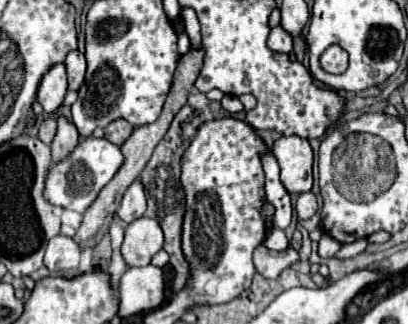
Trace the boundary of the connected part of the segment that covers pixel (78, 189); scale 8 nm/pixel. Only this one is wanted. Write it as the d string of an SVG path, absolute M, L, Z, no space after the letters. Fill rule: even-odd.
M87 137L75 147L75 151L65 161L51 165L47 185L45 185L45 197L51 205L59 205L59 207L65 207L65 209L85 213L89 209L89 205L97 199L99 191L119 171L123 161L125 161L125 157L123 157L123 153L117 145L113 145L107 139Z

